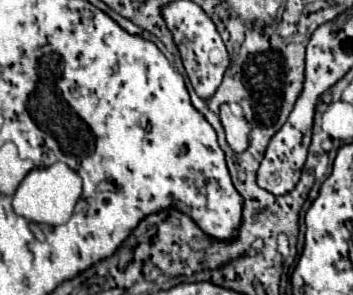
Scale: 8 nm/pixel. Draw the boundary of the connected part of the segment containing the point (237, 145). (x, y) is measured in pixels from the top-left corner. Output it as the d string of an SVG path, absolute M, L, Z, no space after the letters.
M224 103L224 105L220 107L220 121L222 121L222 125L224 125L226 139L228 139L230 147L232 147L236 153L244 153L246 147L248 147L248 135L250 135L250 125L246 123L246 119L232 115L230 107Z

